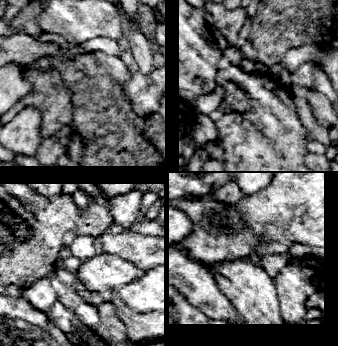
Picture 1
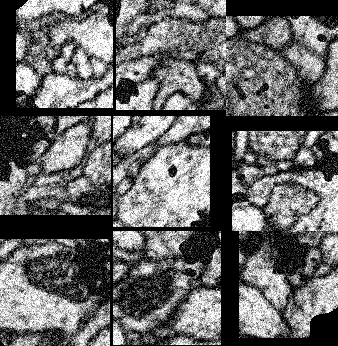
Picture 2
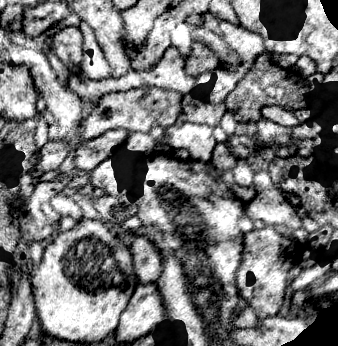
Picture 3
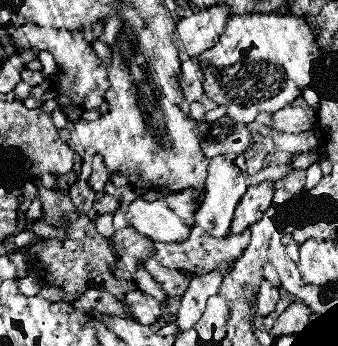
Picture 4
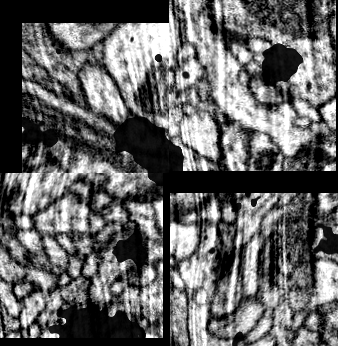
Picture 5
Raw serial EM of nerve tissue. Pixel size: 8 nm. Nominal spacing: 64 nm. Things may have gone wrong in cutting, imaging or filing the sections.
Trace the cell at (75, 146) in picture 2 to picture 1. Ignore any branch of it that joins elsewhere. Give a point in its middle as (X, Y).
(103, 272)

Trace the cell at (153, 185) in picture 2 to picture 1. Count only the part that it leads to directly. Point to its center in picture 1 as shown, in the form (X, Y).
(308, 203)

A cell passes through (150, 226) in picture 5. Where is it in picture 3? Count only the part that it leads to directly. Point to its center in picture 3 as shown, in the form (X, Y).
(223, 158)

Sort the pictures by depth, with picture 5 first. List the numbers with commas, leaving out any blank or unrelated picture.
5, 3, 4, 1, 2

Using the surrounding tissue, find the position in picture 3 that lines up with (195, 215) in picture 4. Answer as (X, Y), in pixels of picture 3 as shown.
(150, 145)

